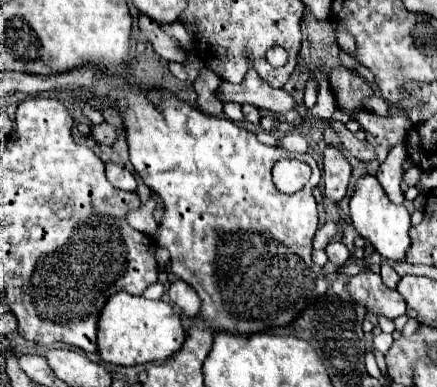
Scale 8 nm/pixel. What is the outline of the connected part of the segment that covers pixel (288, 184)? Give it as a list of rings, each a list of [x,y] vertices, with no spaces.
[[[300,153],[292,154],[296,154],[296,158],[281,158],[276,162],[272,169],[272,179],[276,188],[285,194],[293,194],[298,190],[301,190],[308,184],[308,180],[310,180],[310,176],[312,175],[310,166],[308,166],[306,162],[302,162],[302,160],[298,160],[297,155]]]

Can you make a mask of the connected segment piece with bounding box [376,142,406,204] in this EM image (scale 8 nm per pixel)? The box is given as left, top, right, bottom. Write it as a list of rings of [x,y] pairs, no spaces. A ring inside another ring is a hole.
[[[404,142],[394,146],[388,152],[388,158],[380,164],[380,170],[376,174],[378,182],[382,184],[384,192],[388,194],[388,198],[394,204],[404,204],[404,194],[400,190],[400,182],[402,182],[402,162],[406,160],[406,146]]]

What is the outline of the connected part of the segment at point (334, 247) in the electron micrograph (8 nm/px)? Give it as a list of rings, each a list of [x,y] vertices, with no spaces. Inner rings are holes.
[[[332,240],[332,242],[326,246],[326,256],[328,256],[328,260],[330,260],[332,264],[342,266],[342,264],[346,264],[350,252],[348,252],[348,248],[346,248],[342,242]]]

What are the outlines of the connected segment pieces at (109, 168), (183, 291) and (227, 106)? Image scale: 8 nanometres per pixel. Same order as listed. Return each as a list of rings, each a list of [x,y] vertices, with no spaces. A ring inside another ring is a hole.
[[[108,162],[106,164],[106,176],[110,180],[112,186],[120,188],[120,190],[136,190],[136,178],[120,164],[114,164],[114,162]]]
[[[182,280],[172,282],[168,288],[168,296],[170,296],[170,302],[176,304],[184,316],[194,318],[200,314],[200,298],[190,284],[186,284]]]
[[[225,102],[223,105],[223,111],[225,115],[232,121],[245,121],[243,117],[241,105],[234,102]]]

